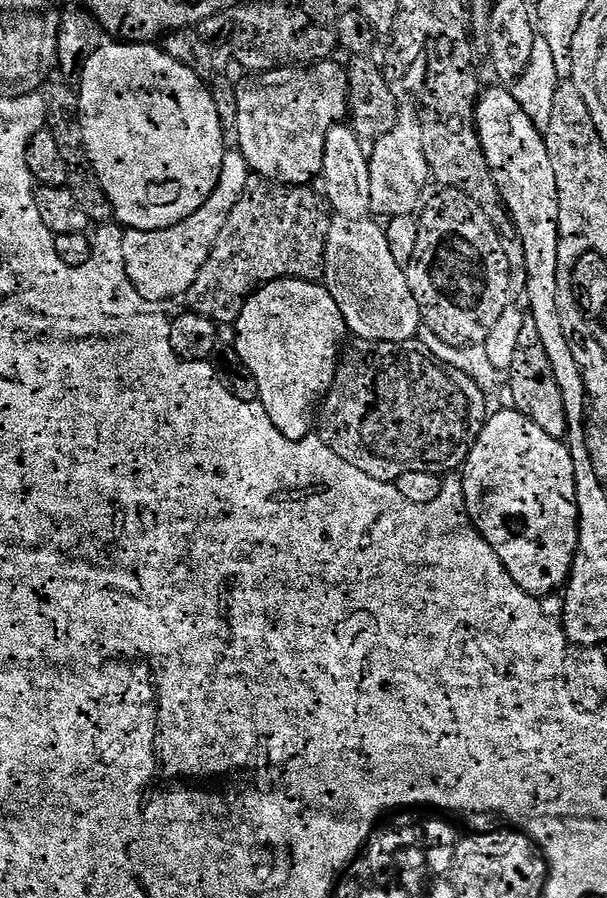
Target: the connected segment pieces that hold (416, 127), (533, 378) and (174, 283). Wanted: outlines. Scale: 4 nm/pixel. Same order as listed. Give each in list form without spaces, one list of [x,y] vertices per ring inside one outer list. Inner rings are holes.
[[[405,107],[394,130],[371,145],[369,168],[372,212],[377,217],[413,215],[421,207],[424,187],[430,184],[430,173],[424,149],[424,126],[418,112]]]
[[[528,318],[522,332],[518,337],[517,353],[510,369],[512,376],[512,396],[516,399],[515,407],[529,416],[538,426],[551,436],[557,438],[567,437],[568,411],[566,410],[565,394],[558,388],[554,367],[550,364],[550,357],[546,354],[546,347],[538,334],[538,323],[535,319]]]
[[[238,150],[225,151],[222,162],[222,174],[218,178],[218,186],[206,198],[204,205],[190,218],[170,226],[166,230],[134,230],[127,229],[122,242],[122,254],[126,258],[126,270],[130,274],[130,282],[146,299],[153,302],[172,300],[175,296],[187,297],[190,286],[198,278],[202,266],[210,258],[209,245],[216,239],[229,210],[238,206],[242,194],[250,179],[250,169],[246,158]]]

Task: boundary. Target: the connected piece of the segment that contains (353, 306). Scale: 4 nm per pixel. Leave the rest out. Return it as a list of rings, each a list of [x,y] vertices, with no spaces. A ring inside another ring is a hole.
[[[333,215],[328,231],[328,267],[326,269],[326,287],[331,292],[334,302],[342,310],[348,331],[360,340],[381,340],[387,344],[408,344],[422,328],[420,305],[410,290],[406,268],[398,264],[390,250],[390,242],[383,227],[376,225],[372,218]]]

